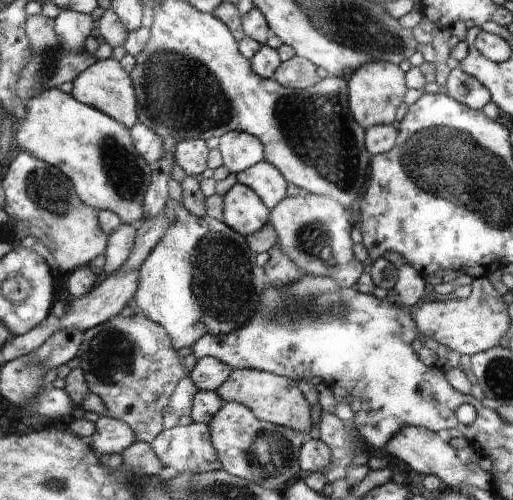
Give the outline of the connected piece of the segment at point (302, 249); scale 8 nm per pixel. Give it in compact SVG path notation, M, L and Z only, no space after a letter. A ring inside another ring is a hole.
M301 192L281 200L270 211L268 223L278 234L278 246L298 266L302 275L326 276L334 279L341 288L348 288L361 278L364 270L352 252L352 212L352 208L342 206L338 200Z

